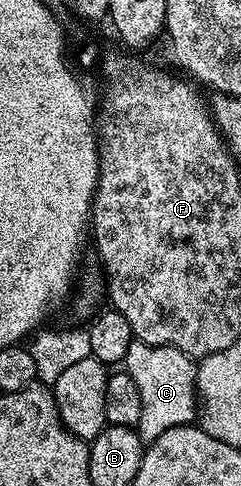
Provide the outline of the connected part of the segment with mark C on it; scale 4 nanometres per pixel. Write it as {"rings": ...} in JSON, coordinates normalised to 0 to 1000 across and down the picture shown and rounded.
{"rings":[[[560,698],[535,710],[515,759],[564,788],[585,817],[581,870],[568,887],[593,909],[627,912],[672,891],[772,874],[817,856],[817,745],[739,716],[606,708]]]}

